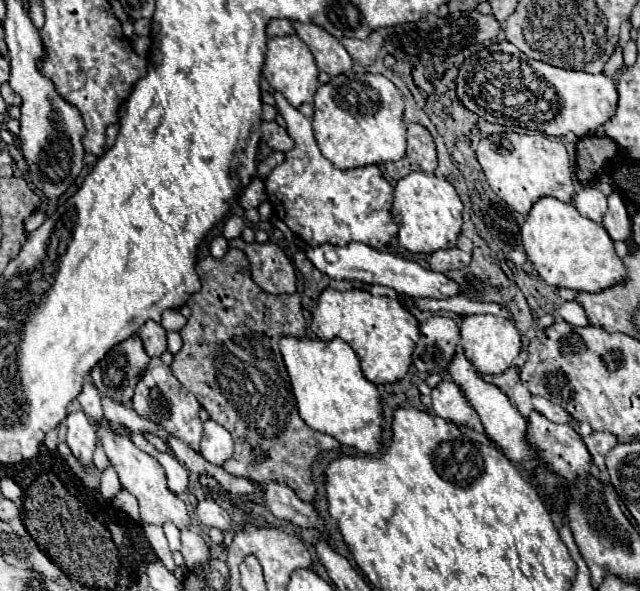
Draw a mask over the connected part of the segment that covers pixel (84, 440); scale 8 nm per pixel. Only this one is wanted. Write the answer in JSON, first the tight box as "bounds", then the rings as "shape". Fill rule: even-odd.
{"bounds":[65,411,97,465],"shape":[[[83,411],[69,413],[65,425],[67,425],[67,445],[83,465],[89,465],[97,443],[97,431],[89,425]]]}

